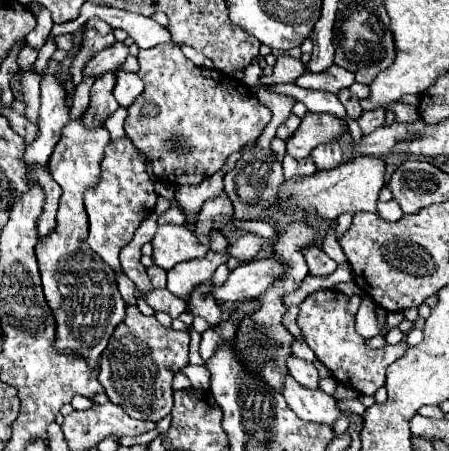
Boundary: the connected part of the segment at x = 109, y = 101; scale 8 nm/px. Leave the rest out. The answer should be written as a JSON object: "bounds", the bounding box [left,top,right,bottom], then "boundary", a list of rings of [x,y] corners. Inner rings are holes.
{"bounds":[83,74,119,130],"boundary":[[[103,74],[103,78],[97,78],[91,86],[91,104],[83,114],[83,124],[91,130],[101,126],[109,114],[113,114],[119,108],[119,102],[113,98],[113,86],[115,86],[115,74]]]}

